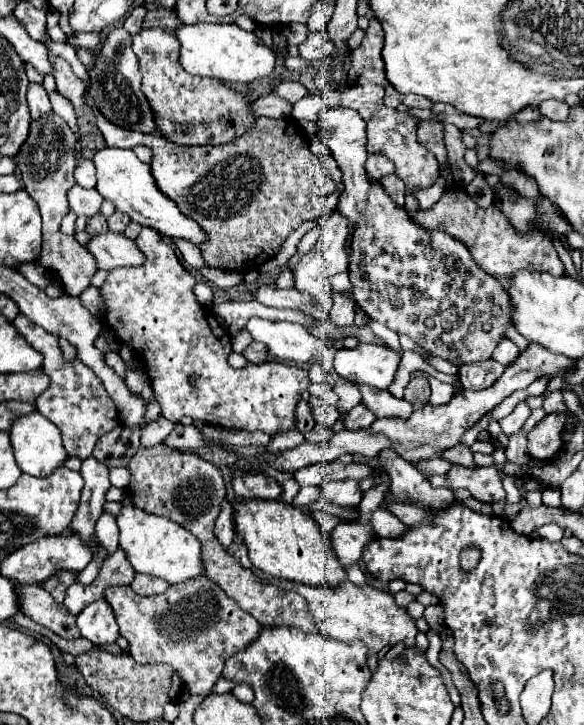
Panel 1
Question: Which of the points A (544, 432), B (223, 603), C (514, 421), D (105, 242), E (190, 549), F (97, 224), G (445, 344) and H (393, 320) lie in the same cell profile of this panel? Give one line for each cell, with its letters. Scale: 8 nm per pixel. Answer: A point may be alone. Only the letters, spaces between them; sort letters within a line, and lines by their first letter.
A
B
C
D
E
F
G H

